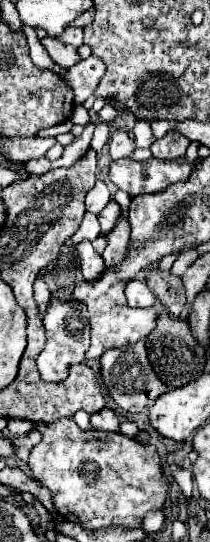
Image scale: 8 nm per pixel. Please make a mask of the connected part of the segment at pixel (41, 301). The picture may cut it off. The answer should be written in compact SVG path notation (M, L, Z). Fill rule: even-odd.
M37 279L33 287L35 287L35 303L39 307L39 317L43 319L45 317L45 307L49 305L49 299L51 299L51 293L49 293L47 285L41 279Z

